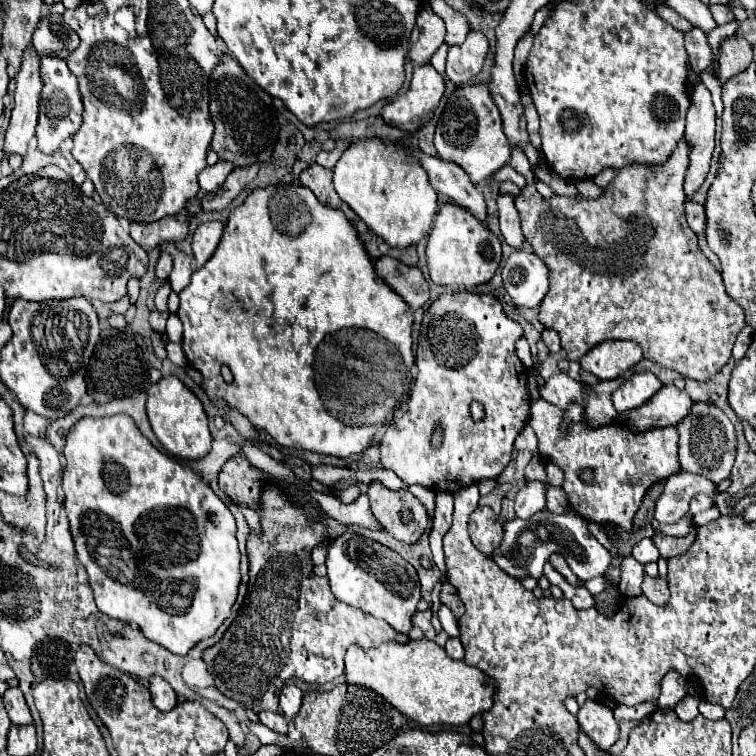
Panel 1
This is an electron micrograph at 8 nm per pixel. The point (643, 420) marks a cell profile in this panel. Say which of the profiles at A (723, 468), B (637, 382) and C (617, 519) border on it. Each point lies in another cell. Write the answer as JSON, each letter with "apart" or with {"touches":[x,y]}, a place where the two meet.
{"A":{"touches":[686,415]},"B":{"touches":[645,402]},"C":{"touches":[646,429]}}

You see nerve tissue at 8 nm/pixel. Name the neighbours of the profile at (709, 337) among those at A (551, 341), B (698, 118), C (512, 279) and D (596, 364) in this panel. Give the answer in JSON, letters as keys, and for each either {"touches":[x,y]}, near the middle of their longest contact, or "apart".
{"A":{"touches":[557,333]},"B":{"touches":[686,167]},"C":{"touches":[548,275]},"D":{"touches":[614,339]}}

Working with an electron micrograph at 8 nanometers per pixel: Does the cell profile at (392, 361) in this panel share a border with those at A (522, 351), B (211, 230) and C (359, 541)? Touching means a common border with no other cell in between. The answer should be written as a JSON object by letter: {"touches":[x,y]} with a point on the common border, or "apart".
{"A":"apart","B":{"touches":[215,248]},"C":"apart"}

